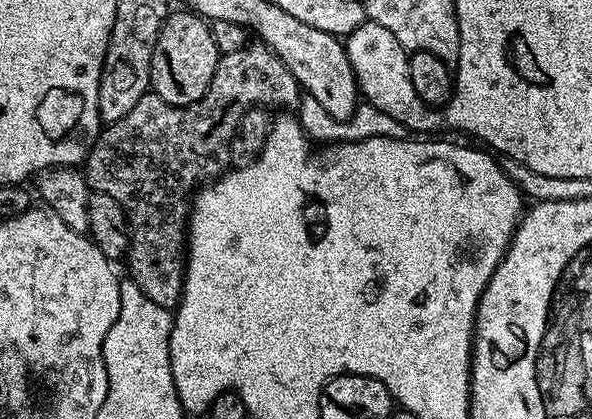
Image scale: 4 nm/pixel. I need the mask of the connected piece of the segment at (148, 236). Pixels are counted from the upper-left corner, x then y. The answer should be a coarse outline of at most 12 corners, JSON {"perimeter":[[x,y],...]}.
{"perimeter":[[262,42],[197,102],[148,90],[81,171],[121,206],[126,275],[178,308],[189,197],[232,167],[244,114],[294,109]]}

